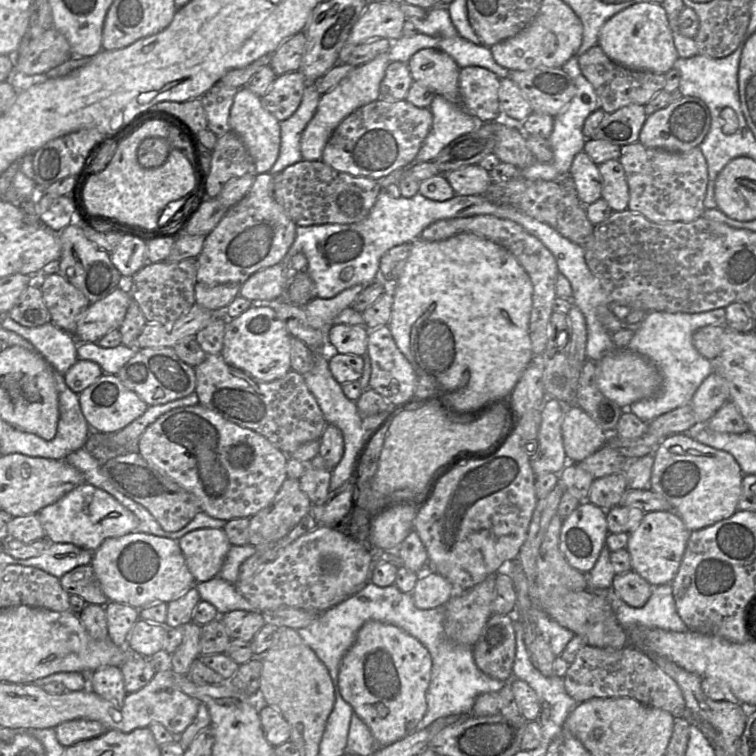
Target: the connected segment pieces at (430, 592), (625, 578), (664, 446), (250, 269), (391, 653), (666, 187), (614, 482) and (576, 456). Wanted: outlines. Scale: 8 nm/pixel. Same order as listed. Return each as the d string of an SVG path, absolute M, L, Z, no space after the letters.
M435 571L418 574L411 592L414 605L419 609L433 609L445 605L455 594L453 585Z
M634 571L615 575L612 584L616 595L633 608L643 607L651 597L653 588Z
M688 434L666 438L654 452L651 490L664 498L690 532L732 517L738 511L743 473L733 456L693 439Z
M270 173L257 174L246 195L226 214L216 227L205 237L202 251L197 256L197 283L195 285L195 300L213 312L223 312L239 295L243 283L261 269L281 263L296 236L294 221L284 208L273 197L273 178Z
M370 620L360 628L355 643L340 663L338 685L342 698L367 725L381 748L414 733L426 712L426 691L431 669L431 656L420 641L397 626Z
M637 141L620 146L618 161L628 185L627 210L640 213L654 223L688 222L703 214L708 173L699 147L686 152L669 152L645 147Z
M617 473L595 479L587 500L603 510L609 510L619 504L627 490L628 484L624 473Z
M573 404L566 408L562 437L568 461L578 464L595 454L610 436L577 404Z

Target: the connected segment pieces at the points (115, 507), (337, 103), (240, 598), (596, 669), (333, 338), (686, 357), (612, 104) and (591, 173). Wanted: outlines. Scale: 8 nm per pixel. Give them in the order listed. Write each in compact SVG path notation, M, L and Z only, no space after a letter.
M83 483L61 499L39 511L46 539L54 543L71 543L95 551L104 540L138 532L138 519L108 492Z
M388 53L379 54L369 62L356 66L335 87L321 96L313 118L302 132L300 150L303 160L321 160L325 145L340 122L358 108L380 99L380 83L389 63Z
M220 577L195 584L201 600L216 607L219 615L234 610L257 611L256 608L232 584Z
M627 645L622 649L584 646L576 654L563 678L567 694L577 703L592 698L629 697L669 712L675 719L689 720L689 711L678 684L645 653Z
M334 325L328 337L340 354L363 356L367 352L368 329L363 325Z
M724 308L694 314L648 313L627 348L648 359L657 367L662 378L661 390L654 398L637 401L623 411L629 411L641 421L649 424L666 413L691 404L702 382L714 371L714 362L697 352L692 342L692 336L701 328L725 326L725 324L726 311Z
M596 44L578 59L584 77L590 82L600 102L600 108L610 114L630 104L645 105L665 85L665 74L635 71L613 62Z
M583 150L575 155L569 173L575 193L583 205L601 199L601 177L597 165Z

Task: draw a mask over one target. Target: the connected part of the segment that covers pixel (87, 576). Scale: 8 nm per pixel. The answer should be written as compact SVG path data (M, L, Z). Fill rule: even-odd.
M91 565L78 566L64 574L59 580L66 592L70 595L80 596L87 604L97 604L105 607L109 602Z

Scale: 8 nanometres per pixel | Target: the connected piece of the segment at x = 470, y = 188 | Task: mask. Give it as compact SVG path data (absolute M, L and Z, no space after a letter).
M478 164L443 173L457 195L484 195L492 183L489 172Z

